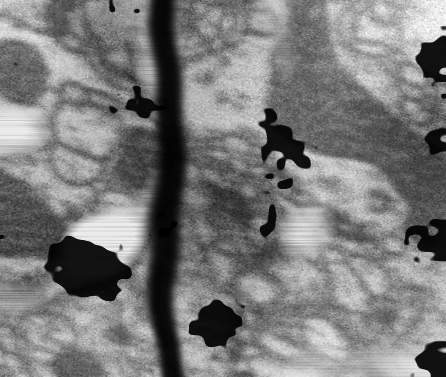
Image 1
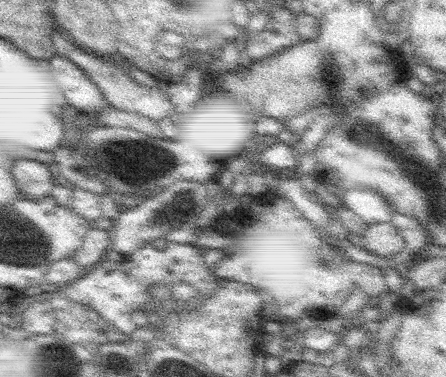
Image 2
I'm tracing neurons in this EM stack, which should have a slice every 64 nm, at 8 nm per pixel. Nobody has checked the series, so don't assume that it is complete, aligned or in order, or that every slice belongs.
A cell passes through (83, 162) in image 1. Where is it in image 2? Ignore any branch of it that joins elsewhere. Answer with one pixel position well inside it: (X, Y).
(33, 181)

